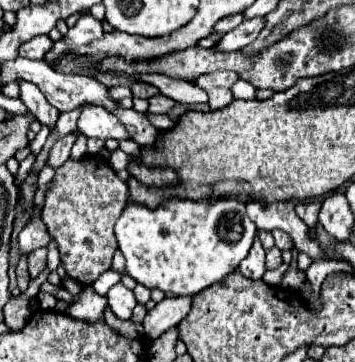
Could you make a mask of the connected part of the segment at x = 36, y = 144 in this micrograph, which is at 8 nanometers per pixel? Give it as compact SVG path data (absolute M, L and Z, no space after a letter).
M43 127L39 133L37 133L37 137L31 141L31 145L29 145L29 149L31 149L31 153L37 157L39 155L39 151L43 149L43 145L45 145L45 139L49 137L49 131L47 131L47 127Z

